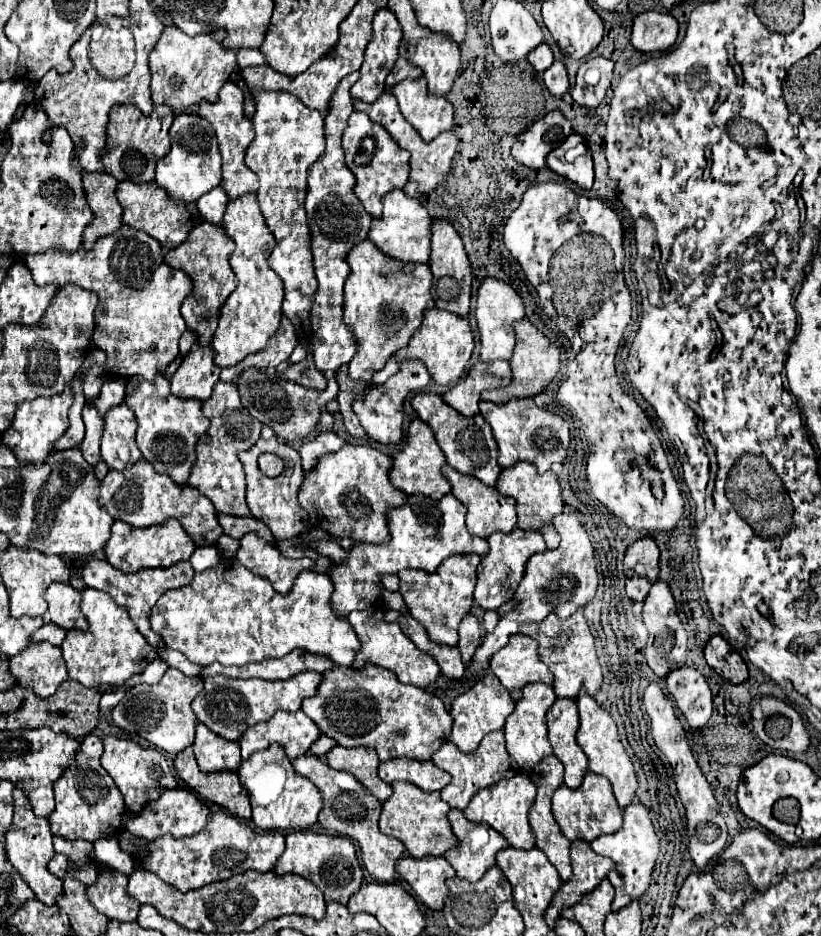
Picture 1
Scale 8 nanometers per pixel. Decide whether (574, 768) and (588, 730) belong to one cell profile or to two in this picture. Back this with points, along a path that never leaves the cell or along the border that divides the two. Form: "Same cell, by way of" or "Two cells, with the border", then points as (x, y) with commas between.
Two cells, with the border (576, 699), (578, 718), (580, 719), (576, 742), (587, 756), (588, 770)

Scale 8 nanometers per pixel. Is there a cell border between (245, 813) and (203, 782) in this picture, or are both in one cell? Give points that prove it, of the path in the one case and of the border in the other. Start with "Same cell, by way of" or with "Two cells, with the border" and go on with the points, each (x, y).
Same cell, by way of (227, 798)

